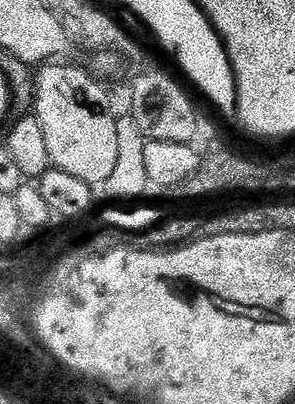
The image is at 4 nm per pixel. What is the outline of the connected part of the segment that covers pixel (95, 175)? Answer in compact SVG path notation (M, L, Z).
M49 62L39 69L36 76L36 103L34 119L42 126L42 135L46 137L46 150L50 153L51 167L71 174L81 182L93 186L103 186L106 178L118 162L118 126L117 117L108 109L108 92L97 77L87 67L79 68L76 64Z

